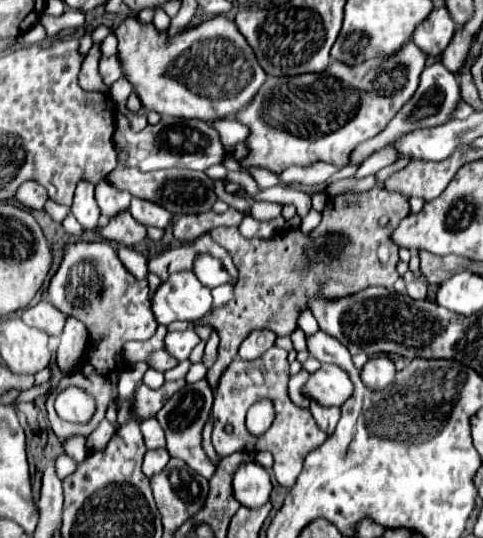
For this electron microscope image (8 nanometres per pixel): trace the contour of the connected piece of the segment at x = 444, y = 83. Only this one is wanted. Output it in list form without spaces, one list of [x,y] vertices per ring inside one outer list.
[[[441,61],[425,67],[419,89],[415,91],[413,99],[409,99],[409,103],[405,103],[405,107],[401,107],[401,111],[391,119],[391,123],[387,125],[385,131],[381,131],[379,135],[356,147],[350,155],[349,165],[361,164],[369,155],[381,149],[383,145],[387,145],[389,139],[395,139],[397,135],[401,135],[405,131],[413,131],[413,127],[433,127],[433,125],[443,125],[443,123],[451,121],[451,115],[459,107],[459,103],[461,103],[459,77],[453,75],[449,69],[445,69],[445,65]]]

